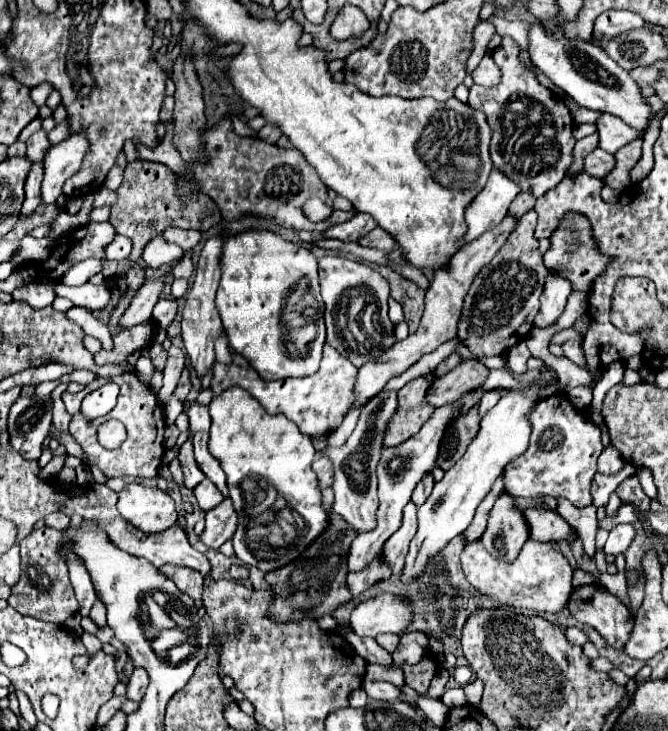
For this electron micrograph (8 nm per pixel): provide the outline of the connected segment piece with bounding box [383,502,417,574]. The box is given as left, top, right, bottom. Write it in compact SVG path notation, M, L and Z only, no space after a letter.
M409 502L403 512L401 528L383 546L383 554L389 560L393 574L403 568L409 550L409 540L415 536L415 530L417 530L417 506L415 502Z

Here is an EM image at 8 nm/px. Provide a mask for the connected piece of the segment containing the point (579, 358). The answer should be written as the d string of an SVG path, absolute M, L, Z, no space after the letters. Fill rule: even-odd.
M569 340L563 344L563 354L569 356L569 360L573 360L579 368L585 368L585 354L581 348L581 342L577 340Z

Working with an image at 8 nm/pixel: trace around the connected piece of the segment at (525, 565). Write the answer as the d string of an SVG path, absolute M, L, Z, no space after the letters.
M527 540L517 560L511 564L491 558L491 554L483 548L483 544L475 542L463 550L461 564L471 586L475 586L483 594L497 598L501 604L509 604L509 606L559 612L565 608L569 594L573 590L571 586L573 570L567 558L561 552L557 552L555 546L543 546L541 542Z

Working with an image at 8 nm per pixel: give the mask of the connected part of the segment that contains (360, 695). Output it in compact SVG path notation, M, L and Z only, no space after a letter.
M357 688L349 694L349 706L353 708L364 708L368 702L368 696L363 688Z

